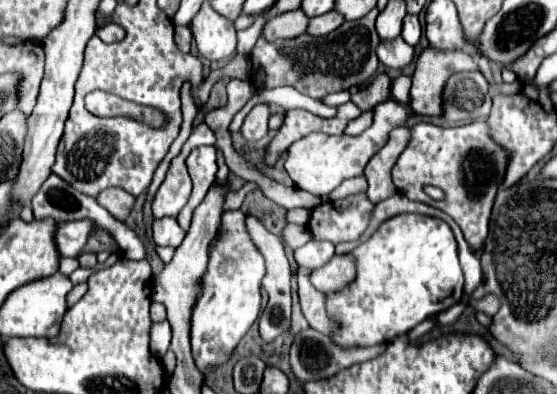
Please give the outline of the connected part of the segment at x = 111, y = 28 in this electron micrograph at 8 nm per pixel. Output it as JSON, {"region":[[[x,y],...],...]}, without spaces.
{"region":[[[107,24],[107,26],[103,26],[103,28],[97,28],[97,32],[95,32],[103,42],[117,42],[117,40],[121,40],[123,36],[125,36],[125,30],[121,28],[121,26],[117,26],[117,24]]]}

